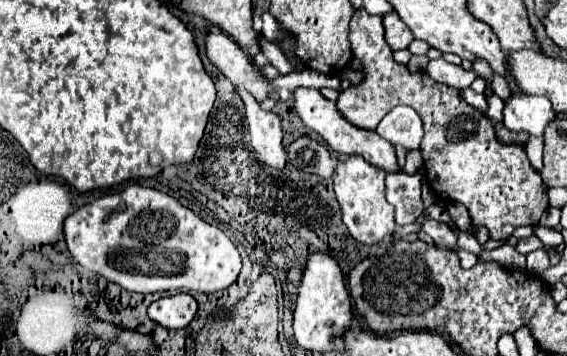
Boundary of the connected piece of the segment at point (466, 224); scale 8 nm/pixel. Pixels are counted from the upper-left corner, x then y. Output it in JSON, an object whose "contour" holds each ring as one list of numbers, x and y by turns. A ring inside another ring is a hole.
{"contour":[[451,203,446,209,459,230,466,232,471,228,470,216,464,205,460,203]]}

